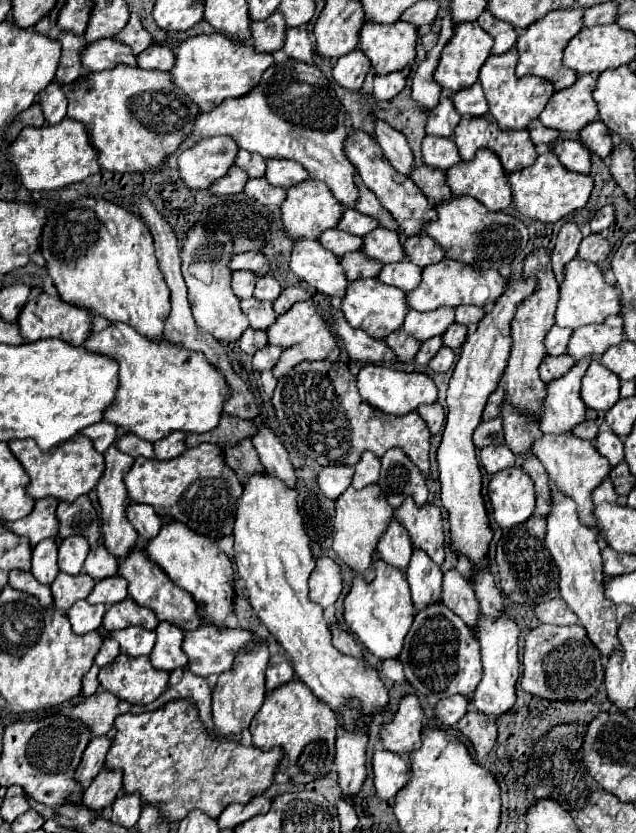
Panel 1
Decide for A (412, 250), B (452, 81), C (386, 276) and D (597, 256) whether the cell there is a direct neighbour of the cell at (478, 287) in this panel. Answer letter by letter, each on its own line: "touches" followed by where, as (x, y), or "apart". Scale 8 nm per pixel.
A: touches (434, 262)
B: apart
C: touches (418, 283)
D: apart

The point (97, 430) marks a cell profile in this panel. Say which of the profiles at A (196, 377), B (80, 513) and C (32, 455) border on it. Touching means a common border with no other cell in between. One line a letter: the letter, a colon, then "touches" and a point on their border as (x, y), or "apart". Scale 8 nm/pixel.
A: touches (110, 423)
B: apart
C: touches (92, 443)

